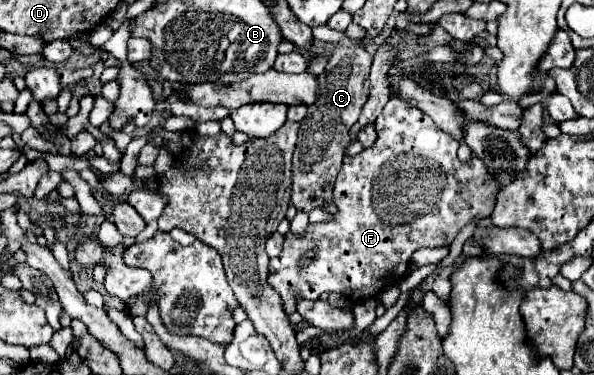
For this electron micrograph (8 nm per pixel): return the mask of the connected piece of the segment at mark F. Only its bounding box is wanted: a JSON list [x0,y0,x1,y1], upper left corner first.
[268,96,496,312]

